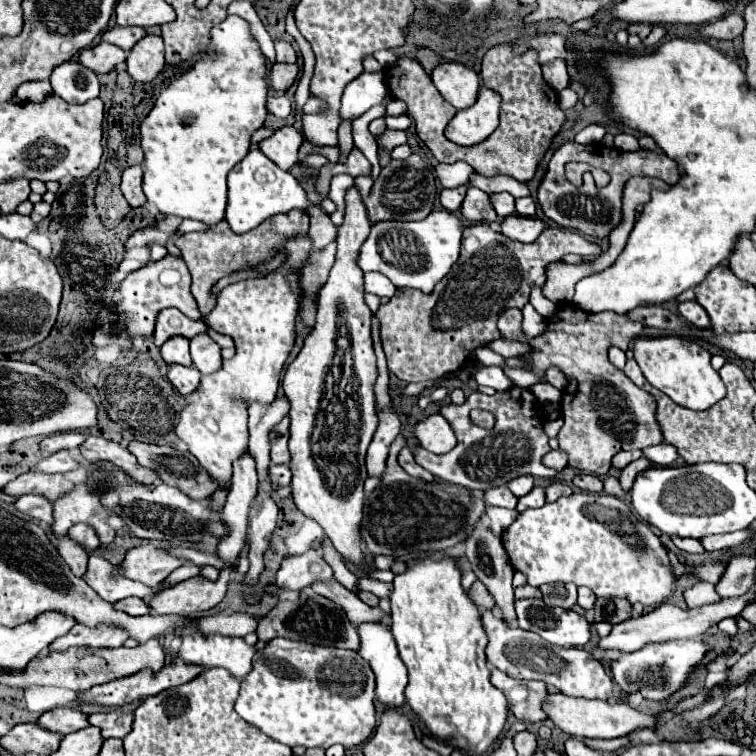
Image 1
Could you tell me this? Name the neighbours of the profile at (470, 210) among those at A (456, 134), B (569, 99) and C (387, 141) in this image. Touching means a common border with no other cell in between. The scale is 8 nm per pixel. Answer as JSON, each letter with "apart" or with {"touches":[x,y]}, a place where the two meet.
{"A":"apart","B":"apart","C":"apart"}

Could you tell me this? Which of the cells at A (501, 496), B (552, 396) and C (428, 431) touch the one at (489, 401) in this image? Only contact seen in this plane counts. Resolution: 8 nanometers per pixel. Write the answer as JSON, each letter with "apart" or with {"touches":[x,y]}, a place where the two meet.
{"A":{"touches":[494,486]},"B":{"touches":[534,395]},"C":{"touches":[454,434]}}

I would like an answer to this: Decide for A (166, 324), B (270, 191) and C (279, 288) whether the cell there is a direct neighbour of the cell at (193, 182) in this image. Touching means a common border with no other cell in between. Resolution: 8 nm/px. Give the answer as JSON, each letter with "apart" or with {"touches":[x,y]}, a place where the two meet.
{"A":"apart","B":{"touches":[227,186]},"C":"apart"}

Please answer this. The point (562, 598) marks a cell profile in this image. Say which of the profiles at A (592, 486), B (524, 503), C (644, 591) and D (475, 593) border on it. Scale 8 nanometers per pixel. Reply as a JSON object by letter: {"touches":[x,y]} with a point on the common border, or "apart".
{"A":"apart","B":"apart","C":{"touches":[559,582]},"D":"apart"}

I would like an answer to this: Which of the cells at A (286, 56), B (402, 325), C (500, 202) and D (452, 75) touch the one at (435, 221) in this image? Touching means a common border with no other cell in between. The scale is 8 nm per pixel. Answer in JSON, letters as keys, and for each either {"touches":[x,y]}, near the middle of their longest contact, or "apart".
{"A":"apart","B":{"touches":[438,281]},"C":"apart","D":"apart"}

